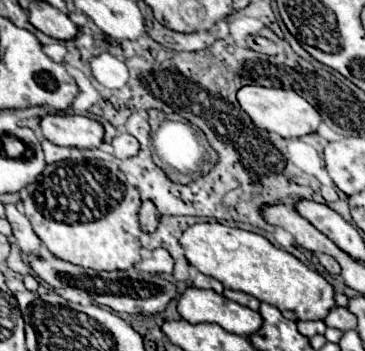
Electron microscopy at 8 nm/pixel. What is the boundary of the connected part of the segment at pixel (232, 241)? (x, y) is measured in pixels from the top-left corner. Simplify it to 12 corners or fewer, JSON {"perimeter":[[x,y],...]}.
{"perimeter":[[188,226],[186,260],[288,320],[324,320],[334,288],[260,234]]}

